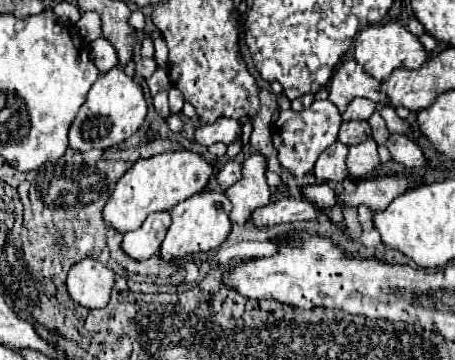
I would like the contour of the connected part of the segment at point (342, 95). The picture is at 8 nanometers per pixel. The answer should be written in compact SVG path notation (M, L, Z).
M345 59L329 85L329 101L333 101L337 105L337 109L343 113L345 107L349 105L351 99L355 97L367 97L375 103L387 105L387 97L383 93L379 93L381 83L377 79L373 79L363 65L359 65L355 59Z

